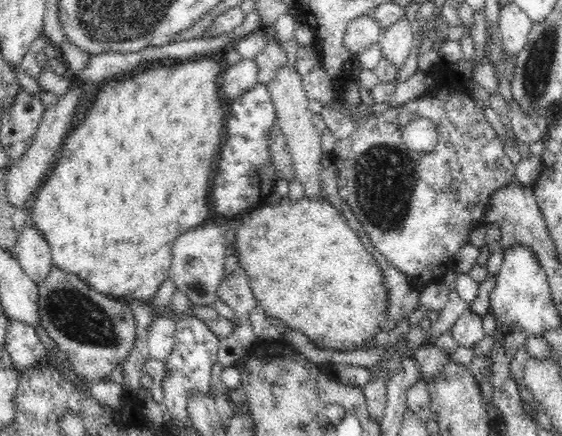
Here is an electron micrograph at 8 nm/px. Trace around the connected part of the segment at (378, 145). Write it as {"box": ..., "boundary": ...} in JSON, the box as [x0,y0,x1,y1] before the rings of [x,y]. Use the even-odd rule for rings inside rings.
{"box":[321,88,517,288],"boundary":[[[434,88],[430,92],[425,93],[422,97],[417,100],[412,100],[412,102],[406,102],[402,104],[400,108],[389,108],[386,112],[382,112],[378,115],[368,115],[365,119],[361,121],[351,121],[348,118],[349,107],[346,106],[344,102],[344,108],[340,111],[330,110],[326,107],[321,112],[321,116],[326,123],[327,129],[331,130],[334,133],[334,148],[332,154],[328,155],[331,162],[336,165],[338,169],[338,194],[352,209],[352,212],[355,214],[358,222],[361,223],[364,232],[368,234],[371,238],[371,242],[376,247],[378,252],[384,254],[387,258],[387,263],[392,264],[392,266],[398,268],[404,276],[407,278],[409,284],[414,284],[416,288],[423,288],[428,283],[432,283],[432,280],[437,276],[444,276],[452,267],[452,258],[456,258],[455,254],[461,249],[462,246],[468,245],[469,234],[476,227],[478,227],[479,220],[483,217],[485,213],[487,204],[489,203],[490,195],[499,188],[502,188],[504,185],[510,183],[510,180],[515,178],[515,169],[517,164],[510,161],[510,158],[506,155],[506,150],[504,149],[504,144],[502,140],[498,137],[494,126],[484,117],[484,112],[482,108],[478,108],[478,104],[466,96],[464,92],[444,92],[445,88]],[[417,118],[428,118],[434,122],[436,125],[436,131],[438,131],[438,142],[434,146],[432,152],[428,154],[420,154],[408,150],[408,147],[404,144],[403,141],[403,130],[404,127],[413,120]]]}

